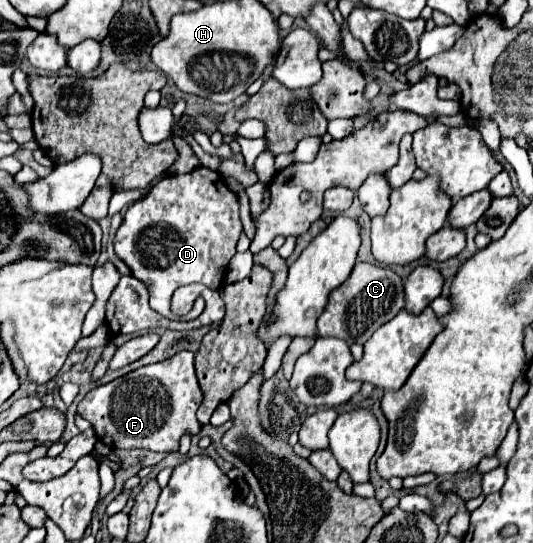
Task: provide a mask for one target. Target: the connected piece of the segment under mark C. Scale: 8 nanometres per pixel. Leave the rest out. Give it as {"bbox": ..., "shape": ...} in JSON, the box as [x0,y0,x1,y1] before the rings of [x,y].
{"bbox":[318,263,404,343],"shape":[[[356,263],[352,275],[346,283],[334,289],[328,297],[326,311],[318,317],[320,337],[338,337],[346,343],[366,343],[372,333],[388,323],[404,307],[404,283],[388,267],[378,267],[372,263]]]}

